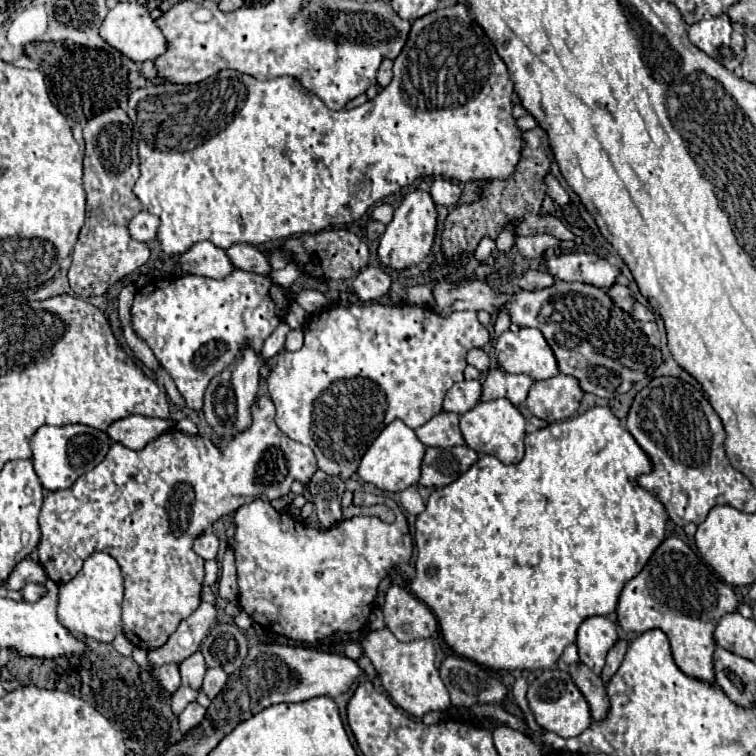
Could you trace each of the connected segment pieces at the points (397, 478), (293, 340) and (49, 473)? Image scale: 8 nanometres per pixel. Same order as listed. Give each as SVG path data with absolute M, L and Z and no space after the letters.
M394 420L392 424L388 424L380 436L372 442L372 446L368 448L368 452L364 454L358 474L364 482L370 482L374 486L378 486L380 490L386 492L402 492L412 484L418 484L420 480L420 466L422 466L422 458L426 454L426 446L418 440L416 432L412 428L408 428L402 420Z
M290 330L290 334L286 336L286 348L288 350L300 350L304 342L304 332L302 330Z
M70 424L70 426L42 426L30 440L32 446L32 464L40 484L54 492L70 488L78 476L92 470L96 464L104 460L110 448L110 438L106 432L84 426L84 424Z

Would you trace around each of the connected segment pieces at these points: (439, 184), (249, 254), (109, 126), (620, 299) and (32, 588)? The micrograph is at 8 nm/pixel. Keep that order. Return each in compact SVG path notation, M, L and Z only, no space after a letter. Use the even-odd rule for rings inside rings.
M436 178L432 182L432 188L430 188L430 196L436 204L444 204L444 206L454 206L460 198L462 190L458 188L458 184L454 184L452 180L446 180L446 178Z
M234 244L226 250L230 262L234 264L234 268L246 270L246 272L254 272L254 274L264 274L270 270L268 260L264 258L264 254L250 244Z
M118 106L92 116L84 126L84 144L86 222L74 246L68 280L74 294L88 298L102 296L118 280L144 266L150 258L150 250L128 234L128 222L142 210L140 200L132 192L132 186L140 176L138 152L132 142L132 120Z
M616 284L610 288L610 294L612 294L612 300L624 310L624 312L632 312L634 304L636 304L636 298L630 294L628 286L622 286L622 284Z
M28 584L28 586L24 586L24 590L22 590L22 596L24 596L24 600L28 600L28 602L38 602L42 596L46 596L46 586L44 584Z

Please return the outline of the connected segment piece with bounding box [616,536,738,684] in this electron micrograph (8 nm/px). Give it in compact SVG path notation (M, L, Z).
M668 536L656 548L648 564L634 576L620 594L616 620L624 632L642 634L648 628L660 628L672 646L676 666L690 678L716 684L714 672L714 628L724 614L738 612L738 596L730 584L714 574L696 552L676 536Z

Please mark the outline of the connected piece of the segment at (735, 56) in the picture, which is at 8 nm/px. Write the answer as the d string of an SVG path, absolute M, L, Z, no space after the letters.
M708 18L688 28L690 42L704 50L710 58L720 62L728 70L736 70L744 56L744 37L734 32L730 18Z

